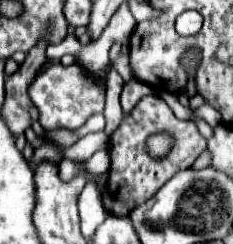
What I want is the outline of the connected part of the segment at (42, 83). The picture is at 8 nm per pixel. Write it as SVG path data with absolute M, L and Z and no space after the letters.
M50 65L46 67L30 87L30 99L40 111L40 123L44 129L78 129L82 127L90 115L104 111L104 87L96 81L88 81L80 75L78 67L62 67Z

